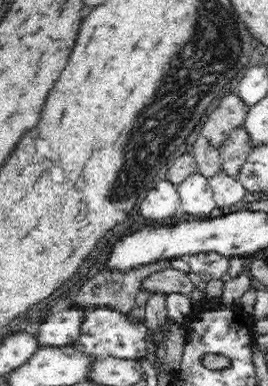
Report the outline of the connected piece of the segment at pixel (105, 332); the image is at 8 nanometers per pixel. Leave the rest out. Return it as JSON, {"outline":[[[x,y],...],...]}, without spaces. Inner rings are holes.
{"outline":[[[110,308],[88,309],[80,325],[80,335],[71,345],[96,358],[112,356],[138,360],[148,355],[148,328],[144,321],[132,321],[129,312],[120,312]]]}

